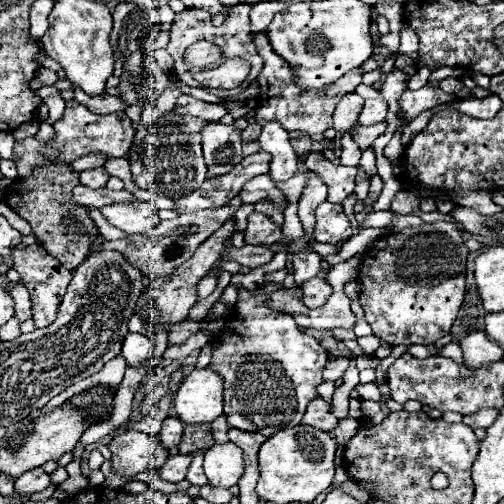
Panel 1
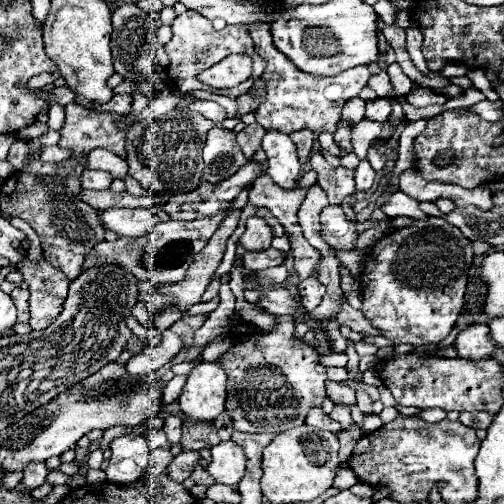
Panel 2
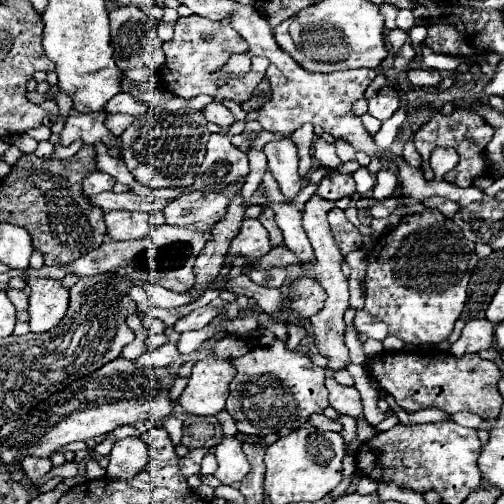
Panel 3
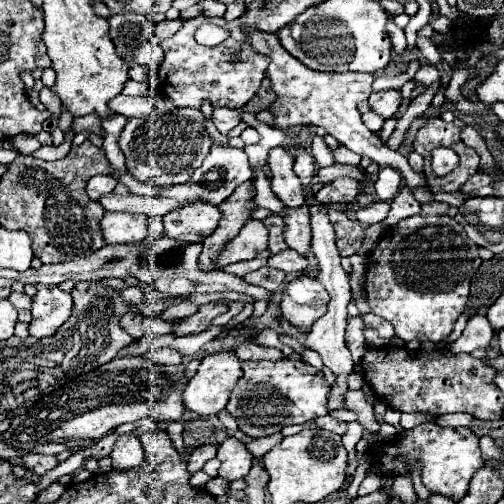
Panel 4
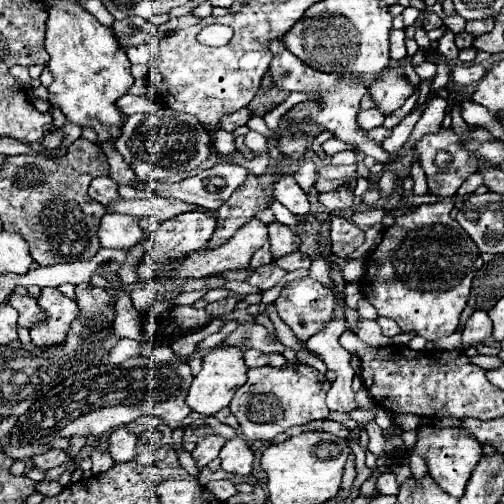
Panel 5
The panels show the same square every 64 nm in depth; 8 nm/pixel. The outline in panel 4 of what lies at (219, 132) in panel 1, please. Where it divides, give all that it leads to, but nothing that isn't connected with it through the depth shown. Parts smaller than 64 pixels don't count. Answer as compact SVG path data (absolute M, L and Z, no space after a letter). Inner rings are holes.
M212 142L210 154L204 158L202 166L192 174L192 178L186 184L178 184L178 186L168 186L166 188L166 196L182 202L194 202L194 200L204 200L210 204L220 204L224 202L236 186L248 182L252 178L252 170L248 166L248 156L244 154L244 150L232 148L228 144L220 144L220 142Z

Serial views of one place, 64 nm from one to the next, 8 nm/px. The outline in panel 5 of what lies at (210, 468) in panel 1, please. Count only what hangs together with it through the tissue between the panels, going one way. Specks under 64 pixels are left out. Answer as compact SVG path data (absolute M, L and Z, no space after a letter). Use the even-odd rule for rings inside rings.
M232 438L222 446L220 460L224 472L232 476L246 476L252 472L254 454L250 450L250 444L244 438Z

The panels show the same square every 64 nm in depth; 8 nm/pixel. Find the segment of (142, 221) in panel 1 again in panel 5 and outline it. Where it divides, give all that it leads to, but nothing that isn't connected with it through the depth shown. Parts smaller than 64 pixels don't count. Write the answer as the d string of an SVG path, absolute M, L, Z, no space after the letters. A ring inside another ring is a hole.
M106 214L100 220L98 238L102 248L132 248L144 238L140 218L126 214Z

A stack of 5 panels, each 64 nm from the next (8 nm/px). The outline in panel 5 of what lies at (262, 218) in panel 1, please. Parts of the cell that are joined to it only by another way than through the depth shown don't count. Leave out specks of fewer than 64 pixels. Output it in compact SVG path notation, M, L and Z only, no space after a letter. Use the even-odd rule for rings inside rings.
M252 218L224 246L216 250L192 252L188 260L184 260L184 266L178 270L178 276L198 278L214 272L246 268L254 252L260 250L266 240L268 240L266 224Z

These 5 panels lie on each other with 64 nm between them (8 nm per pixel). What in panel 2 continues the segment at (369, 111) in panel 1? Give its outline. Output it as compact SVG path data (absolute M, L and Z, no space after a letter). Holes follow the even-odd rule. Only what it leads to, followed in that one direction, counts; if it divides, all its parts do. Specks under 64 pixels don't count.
M374 98L374 100L366 102L366 116L364 118L376 120L376 122L386 122L390 112L392 112L392 106L384 98Z

